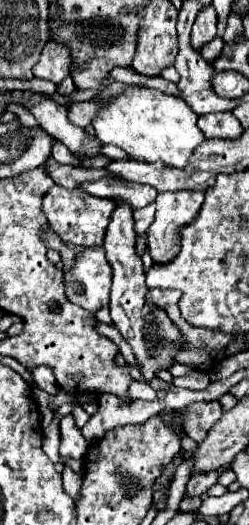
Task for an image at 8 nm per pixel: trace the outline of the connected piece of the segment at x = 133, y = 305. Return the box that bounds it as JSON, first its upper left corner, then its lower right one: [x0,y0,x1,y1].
[104,199,178,381]

